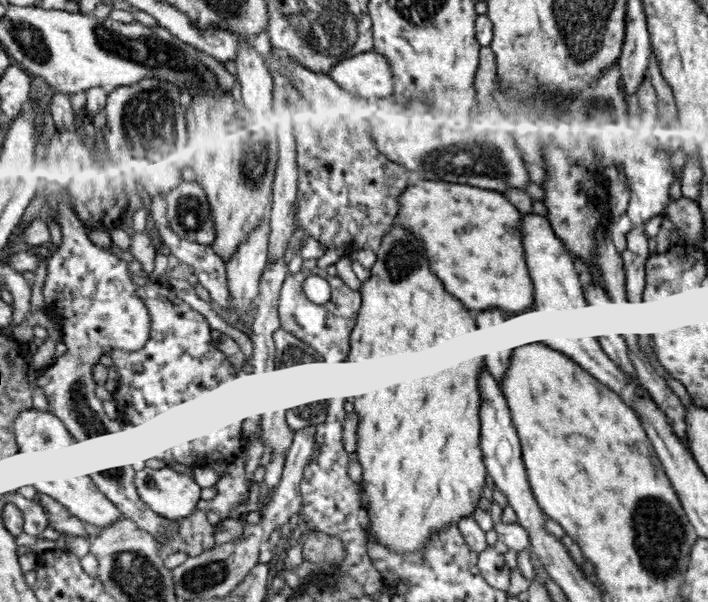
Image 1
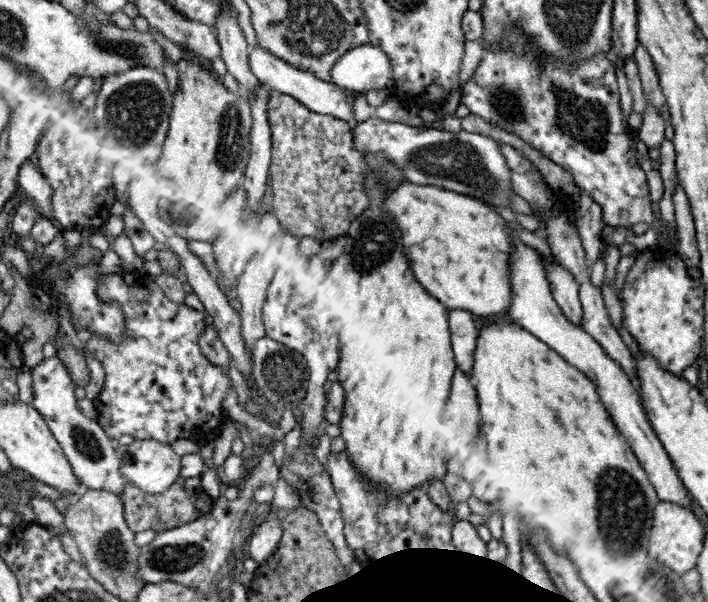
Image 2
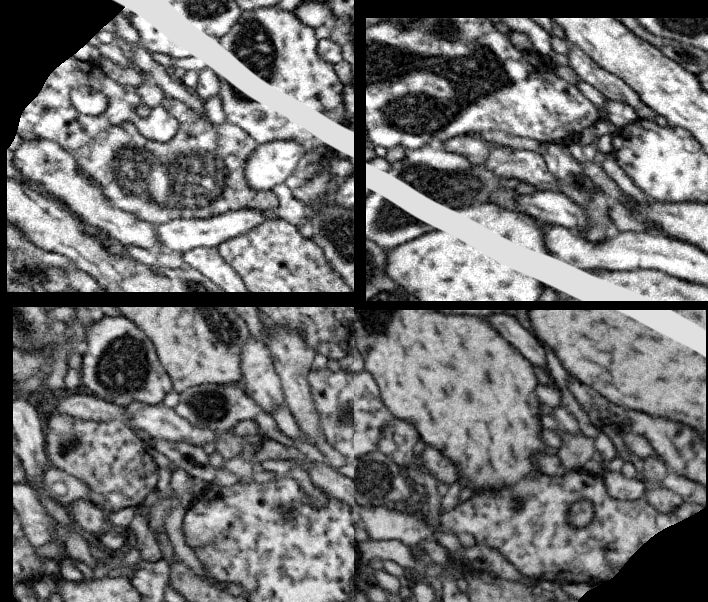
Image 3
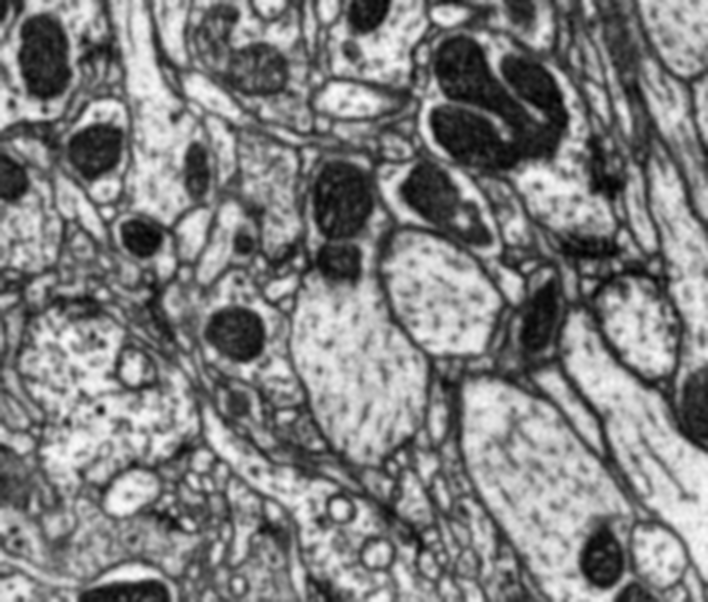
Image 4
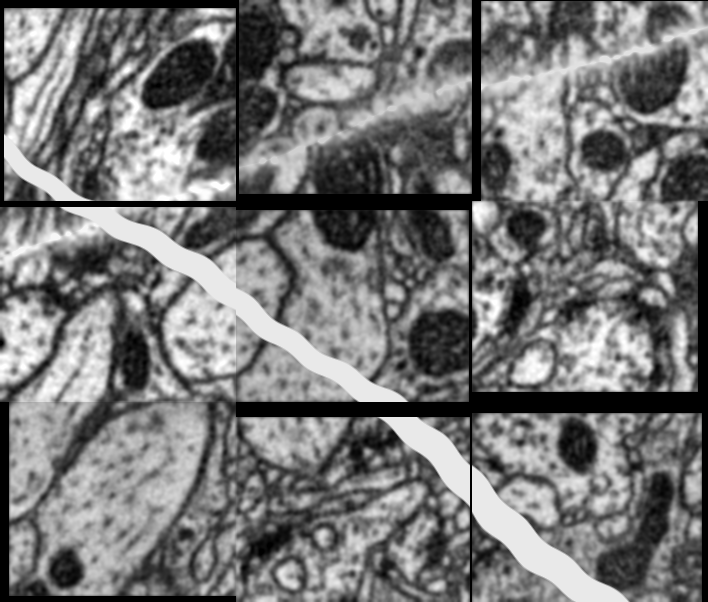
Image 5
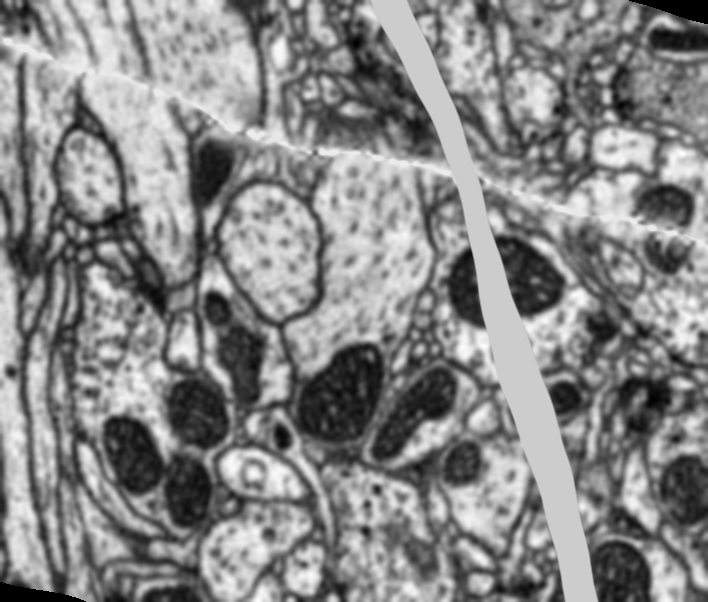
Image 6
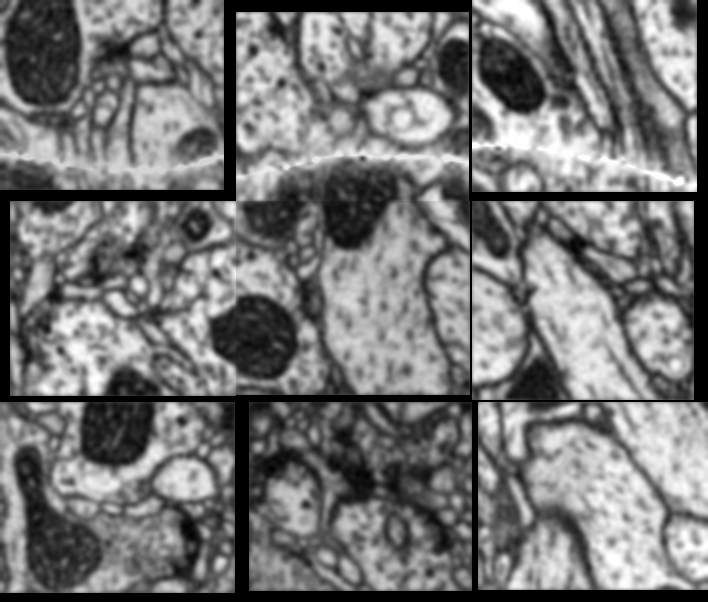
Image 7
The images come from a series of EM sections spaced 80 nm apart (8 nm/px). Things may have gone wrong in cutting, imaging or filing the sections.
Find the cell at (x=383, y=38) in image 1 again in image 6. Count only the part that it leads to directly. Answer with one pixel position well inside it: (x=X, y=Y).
(x=234, y=552)

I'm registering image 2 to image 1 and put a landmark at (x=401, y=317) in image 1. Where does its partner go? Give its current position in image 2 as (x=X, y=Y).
(x=370, y=314)

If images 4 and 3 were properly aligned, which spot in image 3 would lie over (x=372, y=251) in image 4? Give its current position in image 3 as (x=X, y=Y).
(x=402, y=280)

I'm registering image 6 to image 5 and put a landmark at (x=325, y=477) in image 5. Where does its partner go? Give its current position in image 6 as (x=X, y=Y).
(x=403, y=139)

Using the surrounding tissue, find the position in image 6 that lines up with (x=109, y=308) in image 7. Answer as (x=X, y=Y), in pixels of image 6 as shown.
(x=663, y=348)

